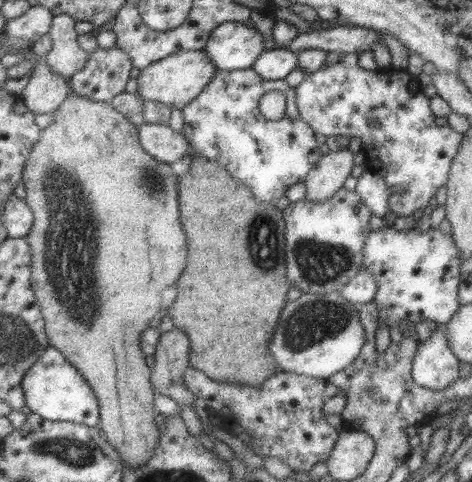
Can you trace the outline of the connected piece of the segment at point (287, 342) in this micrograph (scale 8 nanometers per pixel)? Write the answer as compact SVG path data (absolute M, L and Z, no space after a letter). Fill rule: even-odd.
M337 291L323 294L301 293L298 298L282 306L267 350L281 371L300 372L303 376L326 380L355 359L362 347L364 330L359 324L357 308L358 304L347 302Z

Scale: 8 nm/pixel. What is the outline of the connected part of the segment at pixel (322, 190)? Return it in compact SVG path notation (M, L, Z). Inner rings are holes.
M343 148L321 155L317 164L307 173L303 186L304 199L322 201L334 195L353 168L353 154Z

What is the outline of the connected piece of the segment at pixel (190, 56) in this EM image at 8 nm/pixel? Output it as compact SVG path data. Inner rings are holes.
M203 50L180 51L141 69L136 78L135 94L138 94L142 100L152 100L181 111L207 86L207 82L215 76L215 72L217 69L211 65L211 60L206 57Z

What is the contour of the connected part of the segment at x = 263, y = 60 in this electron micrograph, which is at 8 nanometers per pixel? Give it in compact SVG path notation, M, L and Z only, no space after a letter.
M281 46L261 52L250 67L263 80L281 80L297 69L297 55Z

